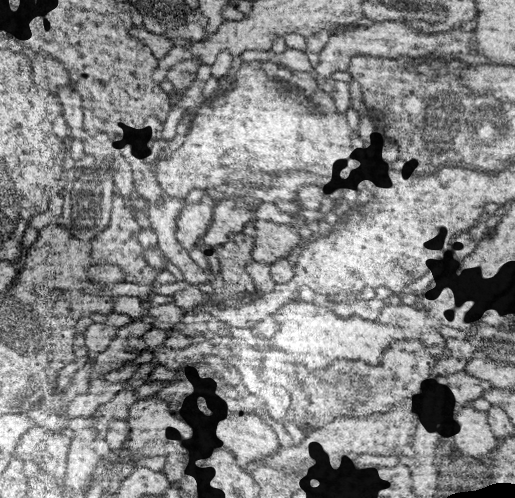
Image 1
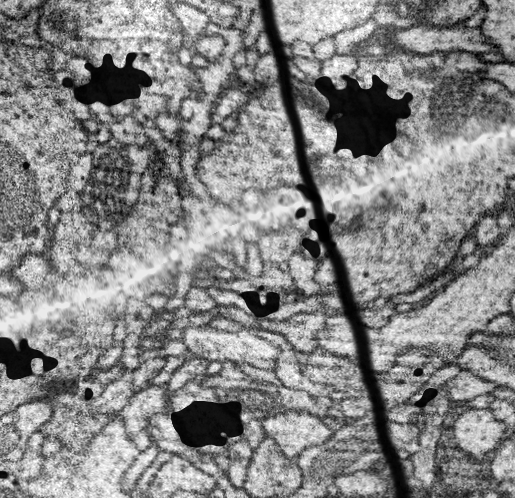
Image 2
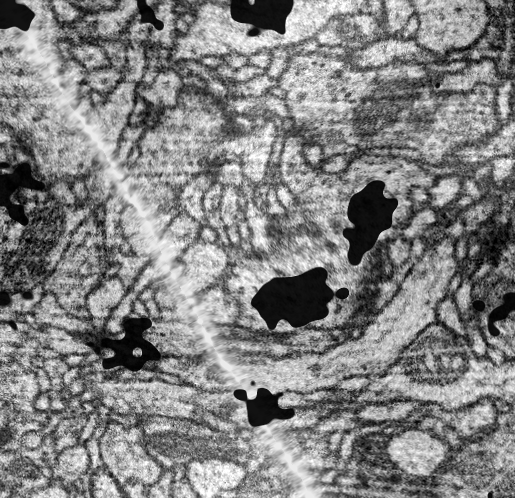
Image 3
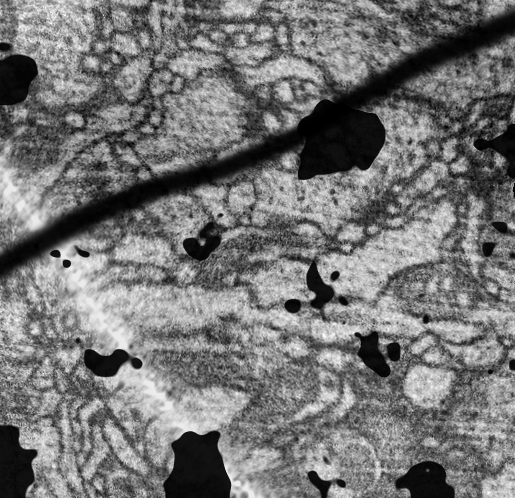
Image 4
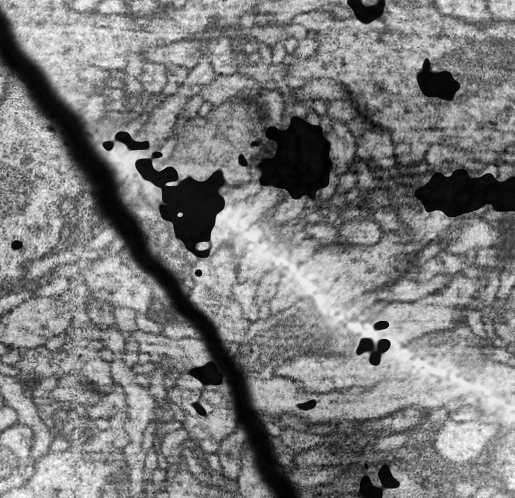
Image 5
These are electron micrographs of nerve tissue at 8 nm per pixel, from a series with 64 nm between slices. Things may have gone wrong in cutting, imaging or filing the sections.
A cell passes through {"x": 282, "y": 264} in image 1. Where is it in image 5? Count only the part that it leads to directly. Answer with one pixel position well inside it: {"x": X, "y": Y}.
{"x": 268, "y": 286}

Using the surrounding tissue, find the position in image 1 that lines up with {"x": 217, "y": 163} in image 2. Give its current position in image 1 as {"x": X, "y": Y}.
{"x": 172, "y": 165}

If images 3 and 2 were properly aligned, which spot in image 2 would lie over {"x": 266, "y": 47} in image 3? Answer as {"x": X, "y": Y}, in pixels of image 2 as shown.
{"x": 329, "y": 33}

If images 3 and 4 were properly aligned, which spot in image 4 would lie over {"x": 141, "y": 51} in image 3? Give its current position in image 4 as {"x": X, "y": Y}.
{"x": 159, "y": 28}

